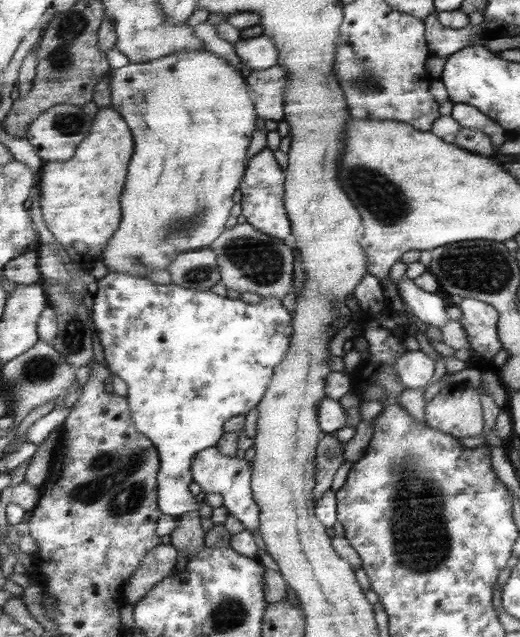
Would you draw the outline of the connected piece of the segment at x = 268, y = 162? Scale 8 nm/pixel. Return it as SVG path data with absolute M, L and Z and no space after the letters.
M267 148L252 157L244 173L244 180L240 183L240 192L242 193L241 215L256 230L272 238L278 238L286 241L286 243L291 243L292 225L284 204L285 177L286 171L278 165L273 150Z

